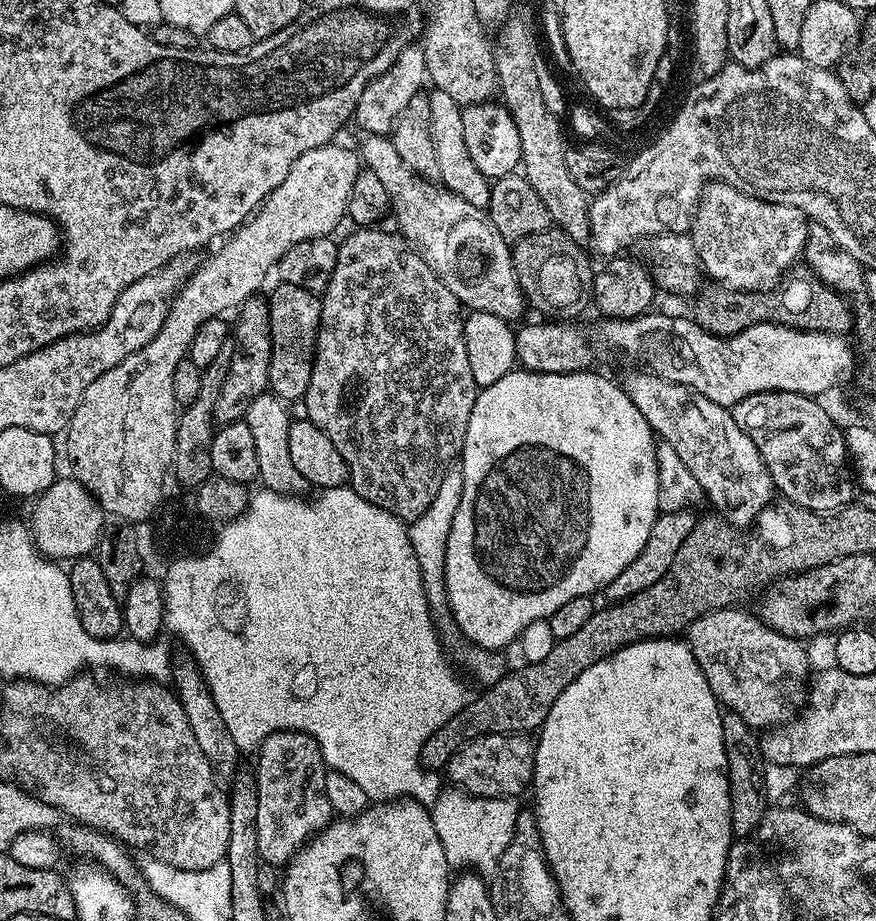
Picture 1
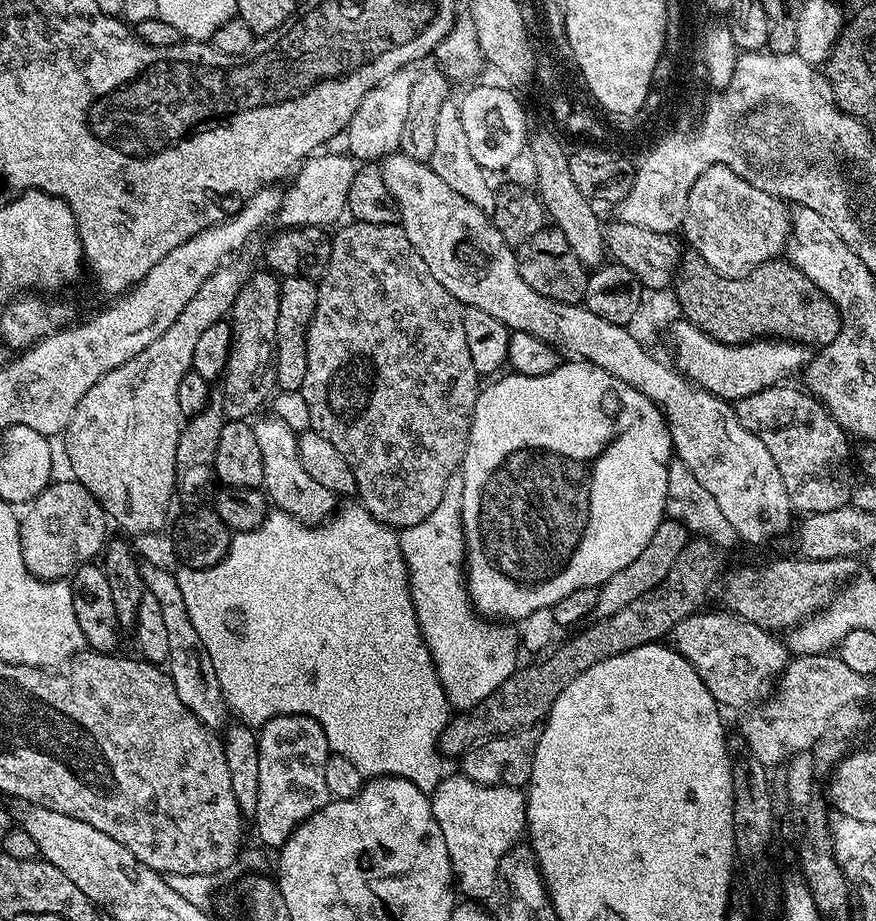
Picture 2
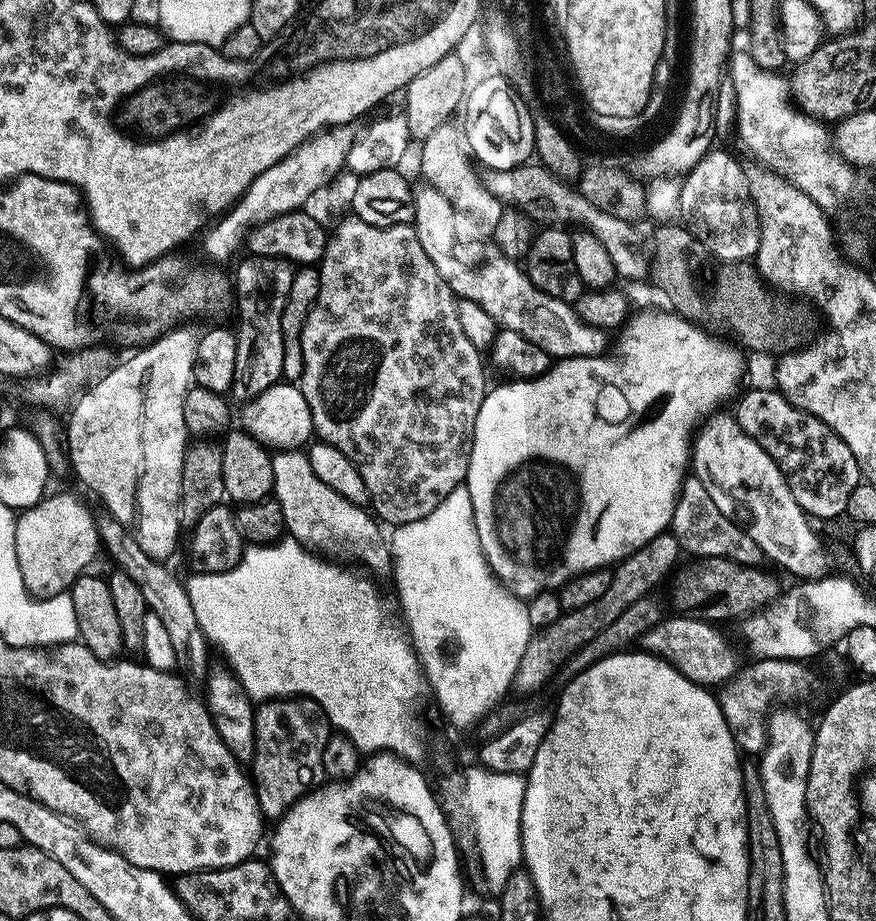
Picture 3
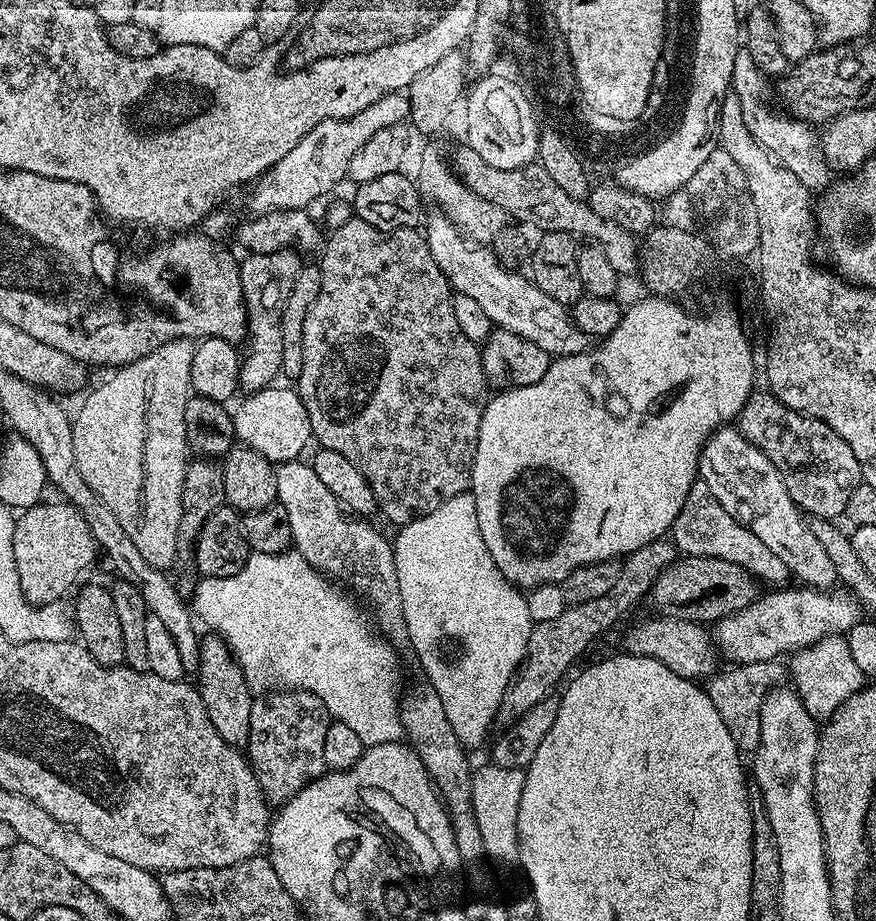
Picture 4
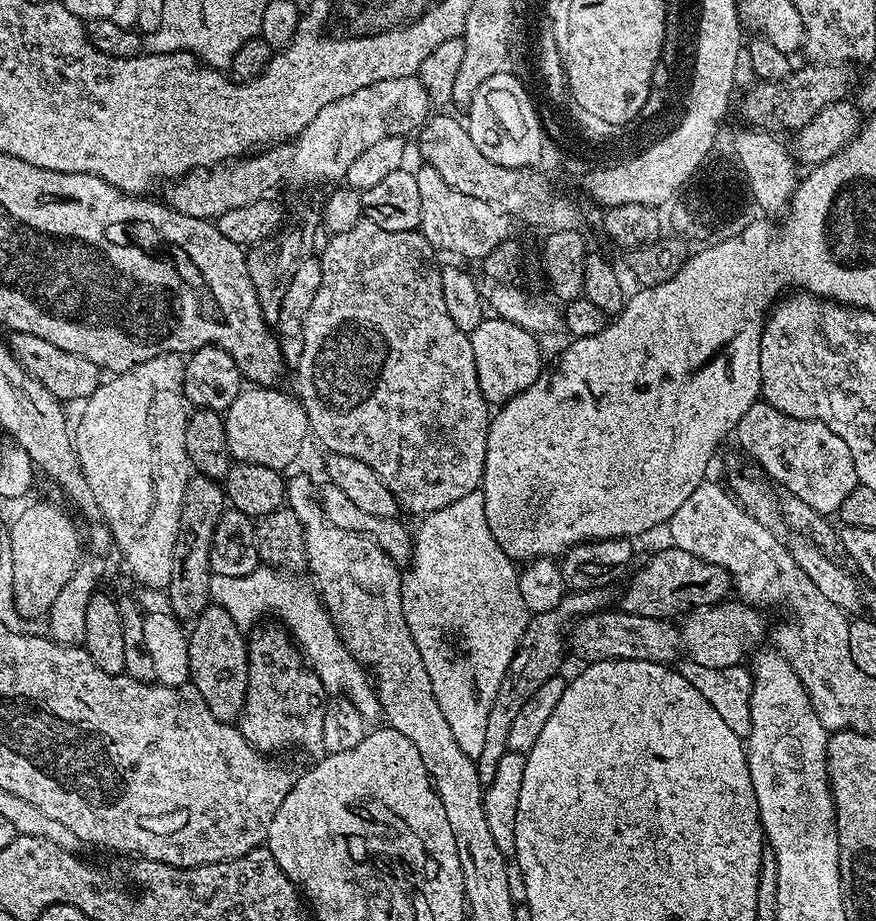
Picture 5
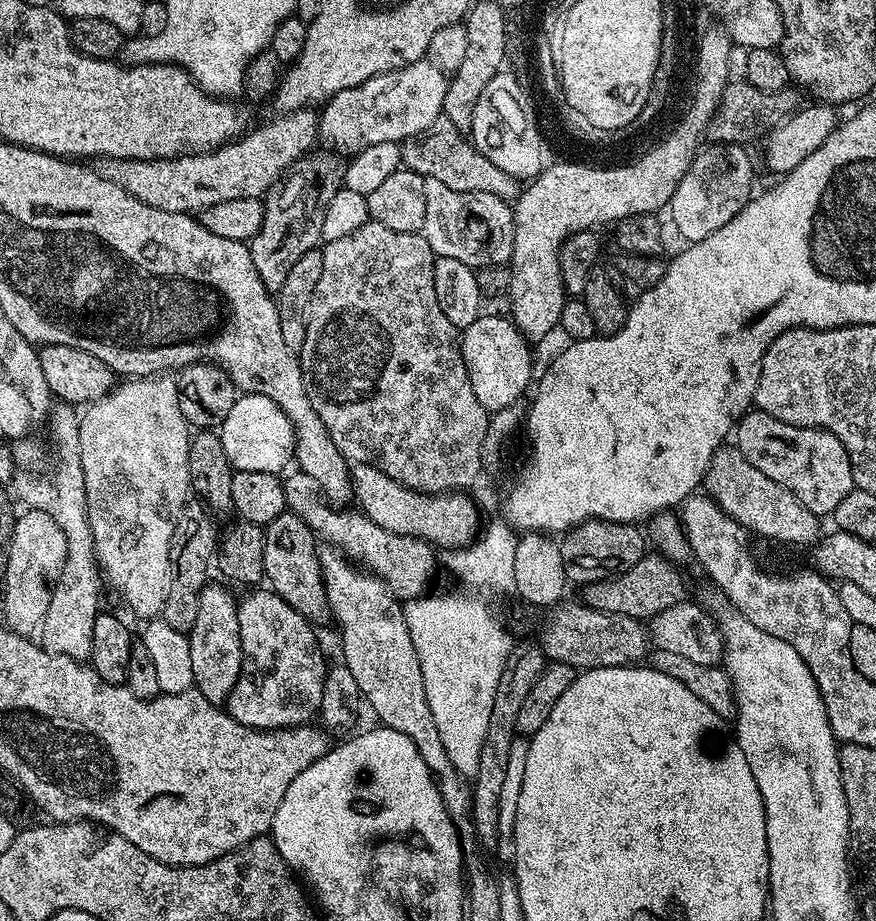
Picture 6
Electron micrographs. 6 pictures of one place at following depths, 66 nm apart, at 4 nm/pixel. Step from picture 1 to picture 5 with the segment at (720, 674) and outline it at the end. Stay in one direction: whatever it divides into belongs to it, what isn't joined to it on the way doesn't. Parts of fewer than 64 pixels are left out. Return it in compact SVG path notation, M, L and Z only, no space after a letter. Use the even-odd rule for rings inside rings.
M601 610L595 614L585 614L575 621L570 632L571 651L573 648L584 659L584 662L641 660L671 665L677 659L680 647L680 633L675 623L642 618L638 614L619 610Z

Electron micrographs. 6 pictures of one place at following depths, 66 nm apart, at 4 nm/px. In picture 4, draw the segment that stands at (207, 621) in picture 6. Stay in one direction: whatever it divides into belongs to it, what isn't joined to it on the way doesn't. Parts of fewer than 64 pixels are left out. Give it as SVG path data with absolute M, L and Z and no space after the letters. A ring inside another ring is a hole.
M208 634L208 637L205 635L201 639L199 676L200 697L206 706L206 714L210 722L214 722L214 730L233 748L243 749L247 745L250 734L250 714L254 693L248 687L244 672L228 648L228 643L221 636Z

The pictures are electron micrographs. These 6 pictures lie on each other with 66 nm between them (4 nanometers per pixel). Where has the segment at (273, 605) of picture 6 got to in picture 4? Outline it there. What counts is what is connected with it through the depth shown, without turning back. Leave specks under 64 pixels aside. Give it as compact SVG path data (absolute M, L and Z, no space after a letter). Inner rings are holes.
M272 690L253 699L246 755L269 805L284 805L290 798L298 795L310 781L324 775L326 769L322 758L322 746L326 746L329 723L330 717L326 706L317 696L309 692Z

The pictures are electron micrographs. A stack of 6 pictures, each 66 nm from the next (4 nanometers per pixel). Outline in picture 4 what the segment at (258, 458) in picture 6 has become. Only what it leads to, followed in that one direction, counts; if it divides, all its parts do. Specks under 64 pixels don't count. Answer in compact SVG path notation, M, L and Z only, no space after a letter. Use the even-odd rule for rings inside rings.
M269 386L249 393L233 411L237 439L245 446L258 450L273 464L299 459L306 444L311 443L312 427L306 406L295 389Z

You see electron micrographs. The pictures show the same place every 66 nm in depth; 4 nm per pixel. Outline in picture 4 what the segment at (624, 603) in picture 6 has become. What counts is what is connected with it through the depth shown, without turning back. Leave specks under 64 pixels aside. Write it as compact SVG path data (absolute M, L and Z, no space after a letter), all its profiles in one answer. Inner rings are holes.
M681 555L656 579L650 593L650 601L657 608L660 616L673 616L676 620L694 620L697 622L715 622L750 606L758 599L758 581L742 566L726 562L713 556Z

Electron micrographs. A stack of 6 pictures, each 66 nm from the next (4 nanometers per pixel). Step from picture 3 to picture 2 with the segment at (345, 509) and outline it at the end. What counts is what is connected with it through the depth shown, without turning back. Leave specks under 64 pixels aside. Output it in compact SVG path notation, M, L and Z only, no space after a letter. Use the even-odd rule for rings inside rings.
M275 414L263 416L252 424L254 438L258 438L258 447L262 453L263 491L279 511L290 514L294 519L309 526L324 523L337 511L338 497L315 478L310 478L310 474L306 474L302 458L298 458L297 432Z

